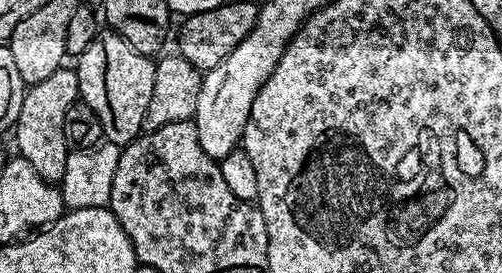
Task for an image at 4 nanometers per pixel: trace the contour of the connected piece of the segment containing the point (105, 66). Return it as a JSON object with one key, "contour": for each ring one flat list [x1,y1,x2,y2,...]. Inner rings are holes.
{"contour":[[107,28,95,35,94,40,77,56,79,66,74,67,79,81,79,96,89,104,101,120,103,137,120,148,139,137,147,118,149,100,153,97,155,62,148,55,137,52,123,37]]}

